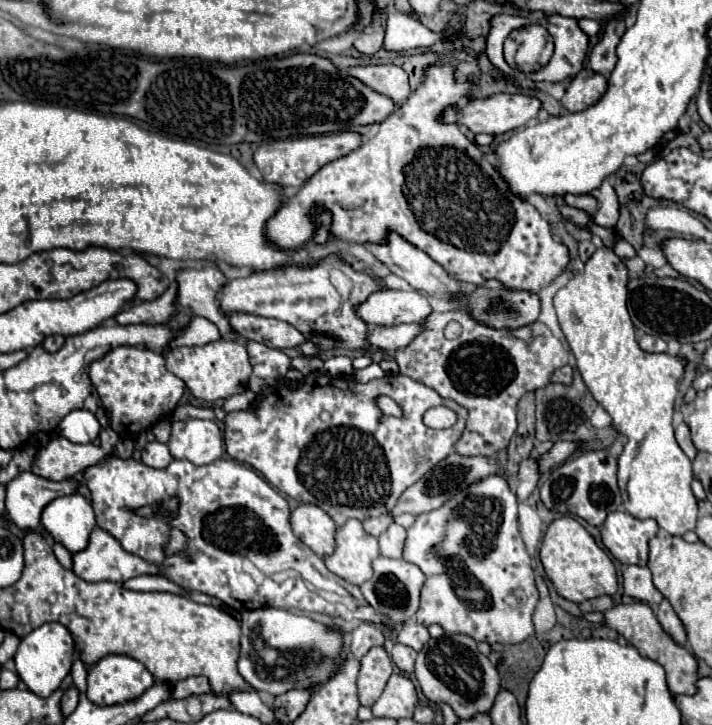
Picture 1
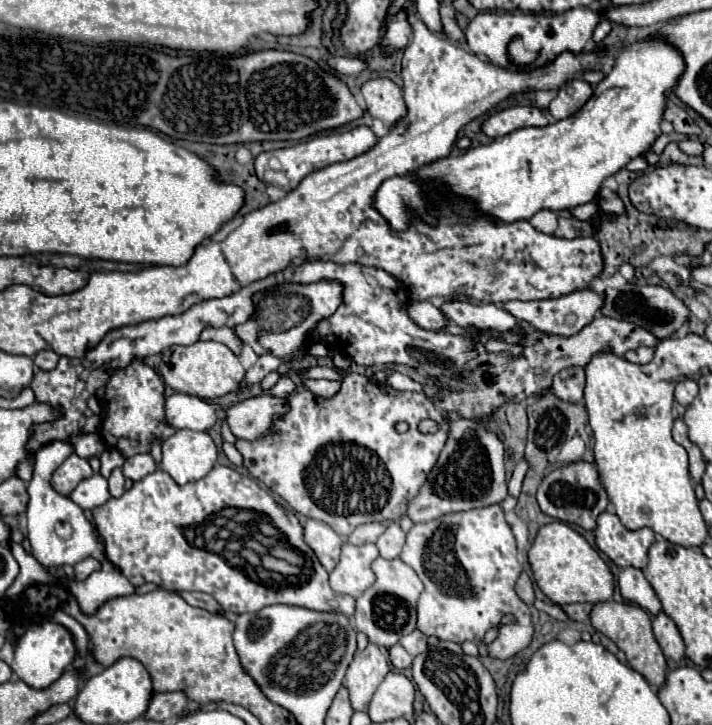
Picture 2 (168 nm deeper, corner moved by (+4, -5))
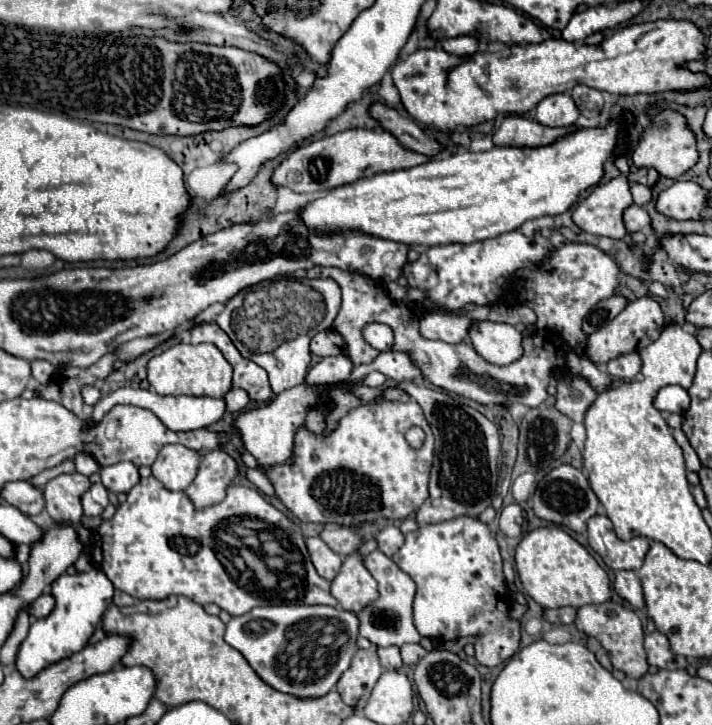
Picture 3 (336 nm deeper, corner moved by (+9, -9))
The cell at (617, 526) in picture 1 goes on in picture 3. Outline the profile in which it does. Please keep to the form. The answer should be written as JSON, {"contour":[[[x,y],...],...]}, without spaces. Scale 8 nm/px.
{"contour":[[[593,516],[587,522],[589,546],[613,570],[639,570],[649,550],[649,540],[639,536],[633,540],[619,540],[607,516]]]}

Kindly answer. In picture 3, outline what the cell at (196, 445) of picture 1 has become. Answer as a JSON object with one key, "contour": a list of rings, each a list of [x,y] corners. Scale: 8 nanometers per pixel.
{"contour":[[[167,444],[159,452],[151,470],[153,476],[165,484],[165,488],[185,490],[195,480],[199,462],[201,462],[201,452],[179,444]]]}

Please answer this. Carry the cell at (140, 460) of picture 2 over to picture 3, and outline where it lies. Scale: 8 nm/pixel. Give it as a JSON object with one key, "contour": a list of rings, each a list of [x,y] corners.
{"contour":[[[117,462],[101,468],[101,482],[111,492],[129,492],[139,482],[139,470],[133,462]]]}

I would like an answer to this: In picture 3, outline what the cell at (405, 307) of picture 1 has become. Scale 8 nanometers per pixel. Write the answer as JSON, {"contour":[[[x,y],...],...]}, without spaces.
{"contour":[[[427,312],[421,316],[421,334],[431,340],[457,344],[467,340],[469,324],[471,324],[471,318],[465,318],[465,316]]]}

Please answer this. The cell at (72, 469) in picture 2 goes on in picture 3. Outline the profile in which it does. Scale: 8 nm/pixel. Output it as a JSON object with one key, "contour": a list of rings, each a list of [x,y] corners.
{"contour":[[[73,472],[73,474],[61,474],[53,480],[47,482],[47,486],[43,488],[43,498],[45,498],[45,506],[47,512],[51,514],[51,518],[55,522],[71,522],[77,526],[77,532],[81,536],[81,540],[87,544],[91,538],[91,532],[81,528],[79,520],[83,516],[81,510],[81,494],[87,492],[91,486],[89,478]]]}

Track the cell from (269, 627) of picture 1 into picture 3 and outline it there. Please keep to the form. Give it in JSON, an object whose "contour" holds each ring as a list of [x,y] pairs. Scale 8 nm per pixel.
{"contour":[[[261,606],[243,616],[231,618],[225,642],[239,650],[257,676],[271,688],[295,698],[321,698],[335,688],[339,676],[349,668],[351,658],[357,652],[357,628],[359,620],[353,612],[333,606]]]}

